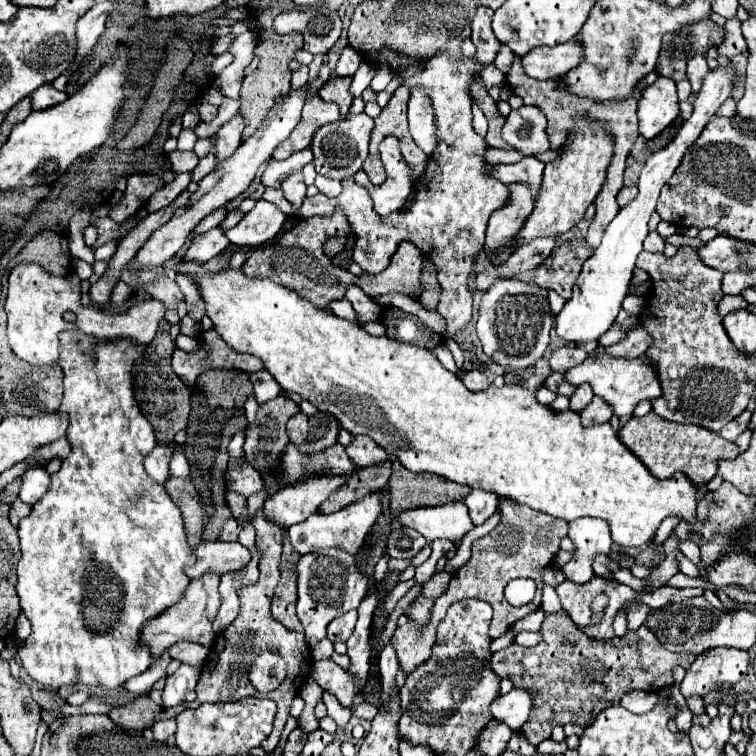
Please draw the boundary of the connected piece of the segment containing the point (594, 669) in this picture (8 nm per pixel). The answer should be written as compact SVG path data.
M560 610L548 614L542 622L542 642L534 648L524 648L520 644L512 644L492 656L492 670L500 678L508 678L514 686L530 688L536 692L536 702L532 716L522 726L524 736L530 744L538 746L542 740L550 738L552 726L560 724L578 724L582 728L594 722L592 708L598 702L608 702L620 706L620 698L632 690L654 692L660 688L668 688L674 684L672 670L676 666L688 668L698 656L674 654L668 652L656 634L640 626L638 630L628 630L622 638L612 640L592 640L584 636L568 612Z

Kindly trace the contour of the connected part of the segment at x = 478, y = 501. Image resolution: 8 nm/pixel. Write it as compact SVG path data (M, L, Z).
M478 488L472 490L464 504L468 506L468 512L470 512L470 518L474 524L482 524L486 518L490 518L496 508L498 508L498 496L494 492L480 492Z

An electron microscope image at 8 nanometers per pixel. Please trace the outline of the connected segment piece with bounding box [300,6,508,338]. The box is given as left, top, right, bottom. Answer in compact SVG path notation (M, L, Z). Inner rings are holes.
M480 6L472 20L472 42L476 46L474 58L460 58L450 60L446 53L434 56L428 60L428 66L420 76L406 78L404 84L410 88L424 86L430 92L436 124L438 124L438 148L428 160L424 174L420 176L418 184L414 186L410 206L402 212L396 210L388 216L380 216L374 210L372 198L368 188L354 182L354 176L342 180L342 194L338 198L326 198L324 194L316 194L312 198L304 198L302 204L302 218L312 216L330 216L334 212L344 212L350 228L356 236L354 246L354 262L362 266L368 274L380 274L390 264L392 254L396 252L398 244L410 240L416 244L426 258L430 258L438 272L438 282L442 286L438 312L446 318L446 336L454 338L460 330L468 326L472 320L472 290L468 282L472 278L472 268L476 264L478 254L484 246L486 234L486 220L504 200L508 200L508 184L500 180L492 180L484 168L492 168L484 160L488 150L484 136L480 136L472 126L472 112L470 112L470 86L477 75L494 62L500 42L492 36L492 10Z

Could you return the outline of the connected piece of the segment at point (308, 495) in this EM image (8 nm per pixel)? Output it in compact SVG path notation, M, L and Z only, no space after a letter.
M324 476L304 480L302 484L296 482L270 496L262 506L262 512L276 526L288 530L292 524L300 524L318 512L318 506L346 480L348 476Z

